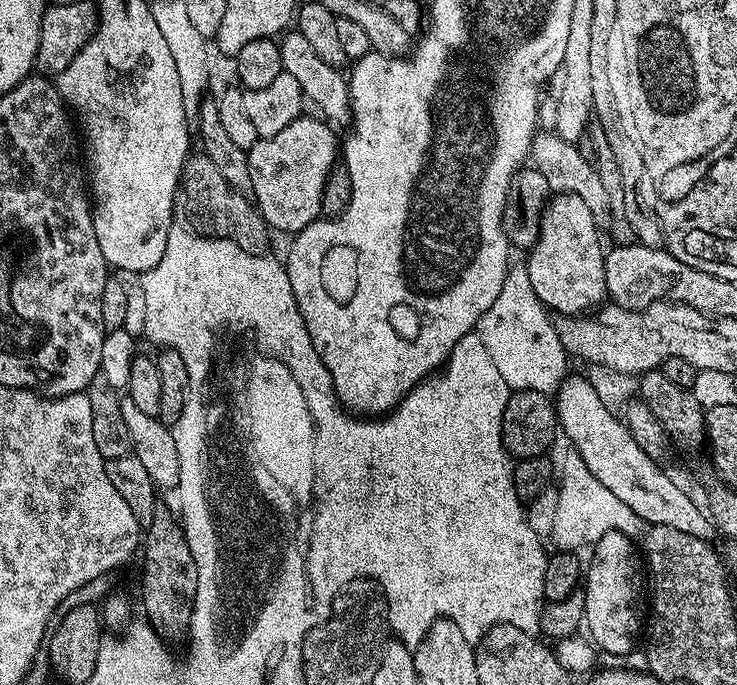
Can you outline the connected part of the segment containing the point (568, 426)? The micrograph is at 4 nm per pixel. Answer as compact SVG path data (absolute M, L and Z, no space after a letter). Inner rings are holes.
M572 374L562 381L556 392L556 409L559 427L580 450L581 463L647 525L670 526L695 537L713 539L716 527L705 509L674 485L667 471L646 454L633 434L603 406L585 377Z

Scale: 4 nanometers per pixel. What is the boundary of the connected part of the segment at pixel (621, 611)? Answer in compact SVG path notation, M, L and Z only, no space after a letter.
M608 531L602 534L600 540L597 541L594 547L591 549L591 552L593 551L592 561L590 561L589 564L587 561L586 575L583 577L583 580L582 580L582 591L584 594L584 624L586 625L586 632L587 632L587 628L589 632L589 633L587 632L587 635L590 637L593 645L595 645L595 647L599 649L601 653L609 652L609 654L612 656L626 655L627 652L630 651L631 648L635 646L636 635L638 635L639 632L641 635L641 632L642 632L642 624L640 628L640 588L642 592L642 589L645 587L646 580L645 580L645 577L642 575L642 564L641 564L641 561L638 559L637 545L635 548L635 546L632 544L634 544L633 537L628 536L625 533L617 532L617 531Z

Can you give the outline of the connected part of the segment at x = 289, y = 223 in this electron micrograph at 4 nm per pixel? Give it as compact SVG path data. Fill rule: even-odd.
M301 115L299 120L290 122L286 130L257 139L255 146L247 149L252 179L250 192L269 229L295 234L321 215L324 184L333 171L332 163L338 160L338 136L336 140L335 134L327 128L329 125L320 120Z

